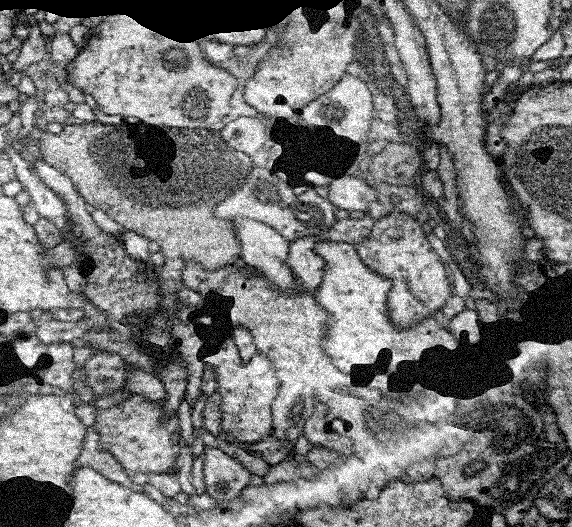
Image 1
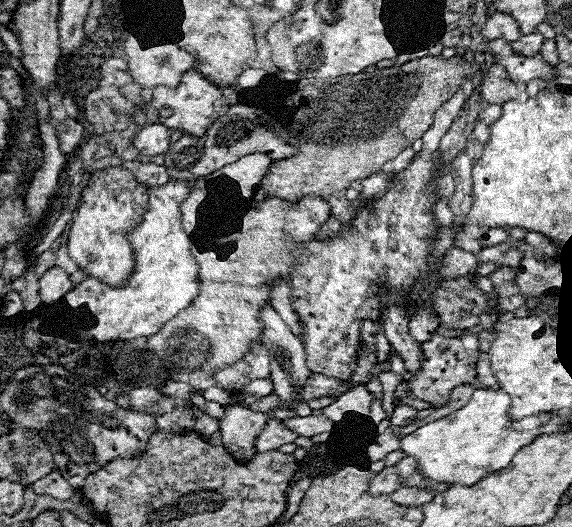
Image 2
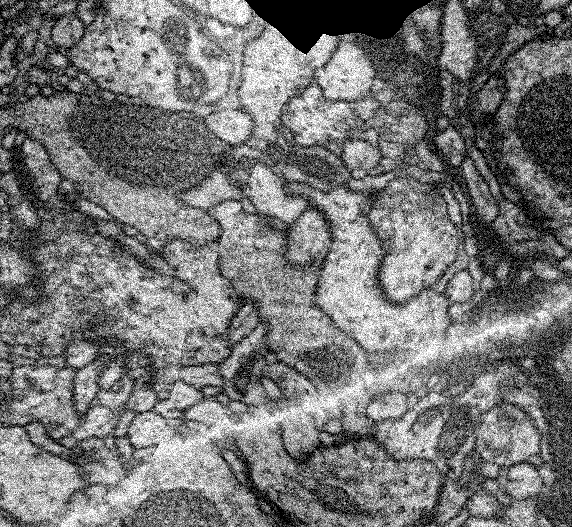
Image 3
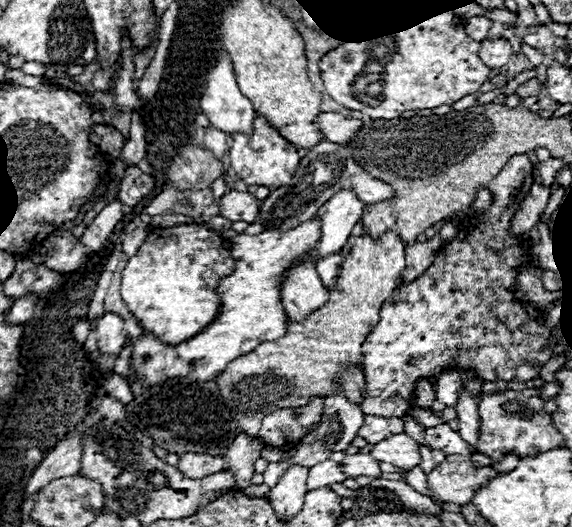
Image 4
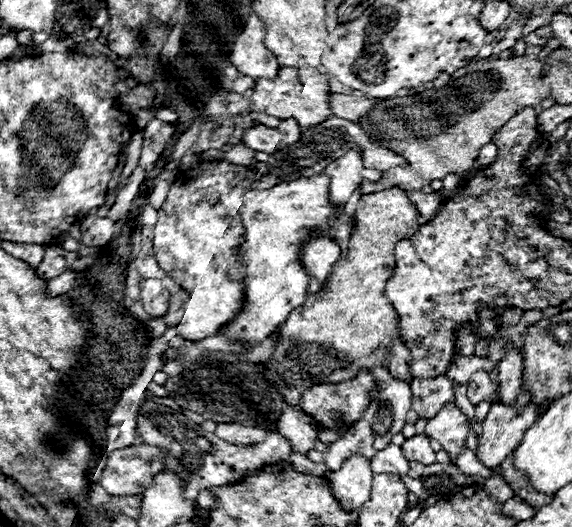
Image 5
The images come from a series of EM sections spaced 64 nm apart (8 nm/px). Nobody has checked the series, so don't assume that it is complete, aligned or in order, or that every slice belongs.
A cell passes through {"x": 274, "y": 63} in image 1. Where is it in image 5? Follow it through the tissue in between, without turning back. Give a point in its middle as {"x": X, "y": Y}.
{"x": 288, "y": 4}

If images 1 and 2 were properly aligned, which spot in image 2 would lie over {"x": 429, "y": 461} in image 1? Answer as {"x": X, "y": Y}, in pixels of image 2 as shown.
{"x": 156, "y": 413}

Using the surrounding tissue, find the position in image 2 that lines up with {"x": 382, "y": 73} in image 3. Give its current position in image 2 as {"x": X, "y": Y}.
{"x": 119, "y": 54}

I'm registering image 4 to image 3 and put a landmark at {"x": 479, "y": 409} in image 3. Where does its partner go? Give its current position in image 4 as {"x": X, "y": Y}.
{"x": 94, "y": 480}

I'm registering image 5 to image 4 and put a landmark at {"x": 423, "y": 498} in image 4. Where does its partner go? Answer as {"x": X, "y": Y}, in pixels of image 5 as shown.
{"x": 466, "y": 474}

